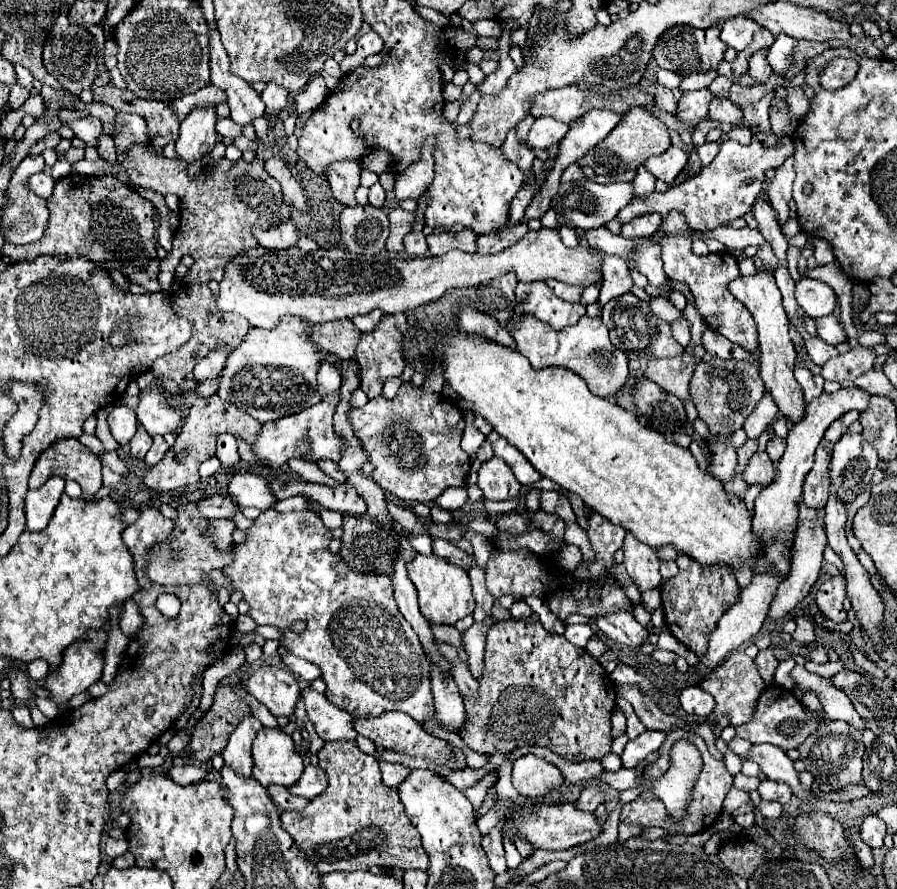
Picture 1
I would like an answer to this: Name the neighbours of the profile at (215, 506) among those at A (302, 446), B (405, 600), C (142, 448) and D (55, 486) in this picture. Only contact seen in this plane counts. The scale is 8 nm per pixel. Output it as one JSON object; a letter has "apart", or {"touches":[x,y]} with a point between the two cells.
{"A":"apart","B":"apart","C":"apart","D":"apart"}

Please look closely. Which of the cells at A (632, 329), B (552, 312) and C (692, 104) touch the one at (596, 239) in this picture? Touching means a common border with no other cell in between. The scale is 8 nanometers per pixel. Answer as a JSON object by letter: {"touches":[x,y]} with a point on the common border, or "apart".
{"A":"apart","B":"apart","C":"apart"}

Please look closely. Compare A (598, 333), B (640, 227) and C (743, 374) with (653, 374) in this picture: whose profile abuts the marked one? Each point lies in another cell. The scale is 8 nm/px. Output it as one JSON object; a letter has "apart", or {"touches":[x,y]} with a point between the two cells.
{"A":"apart","B":"apart","C":{"touches":[689,383]}}

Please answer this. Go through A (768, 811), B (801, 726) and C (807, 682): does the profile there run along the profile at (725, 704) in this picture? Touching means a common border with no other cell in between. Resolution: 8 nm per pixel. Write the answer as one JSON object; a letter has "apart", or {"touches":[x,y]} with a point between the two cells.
{"A":"apart","B":{"touches":[753,709]},"C":"apart"}

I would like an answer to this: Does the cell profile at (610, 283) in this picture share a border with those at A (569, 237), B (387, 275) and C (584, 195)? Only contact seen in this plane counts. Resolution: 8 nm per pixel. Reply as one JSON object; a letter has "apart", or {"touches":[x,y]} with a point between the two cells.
{"A":"apart","B":{"touches":[600,264]},"C":"apart"}

